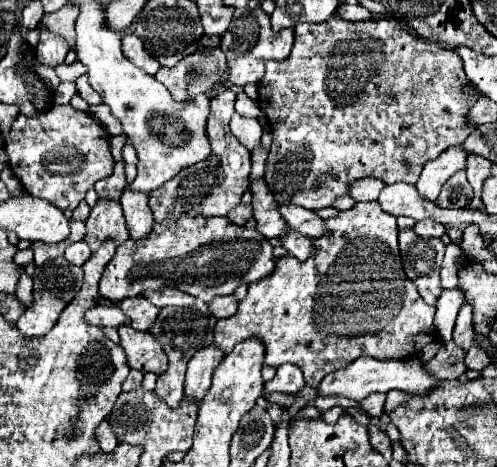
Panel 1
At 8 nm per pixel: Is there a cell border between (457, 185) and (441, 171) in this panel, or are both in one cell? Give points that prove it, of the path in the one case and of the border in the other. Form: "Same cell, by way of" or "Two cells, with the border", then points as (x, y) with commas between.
Two cells, with the border (436, 202), (447, 179), (452, 177), (457, 171), (465, 170)

